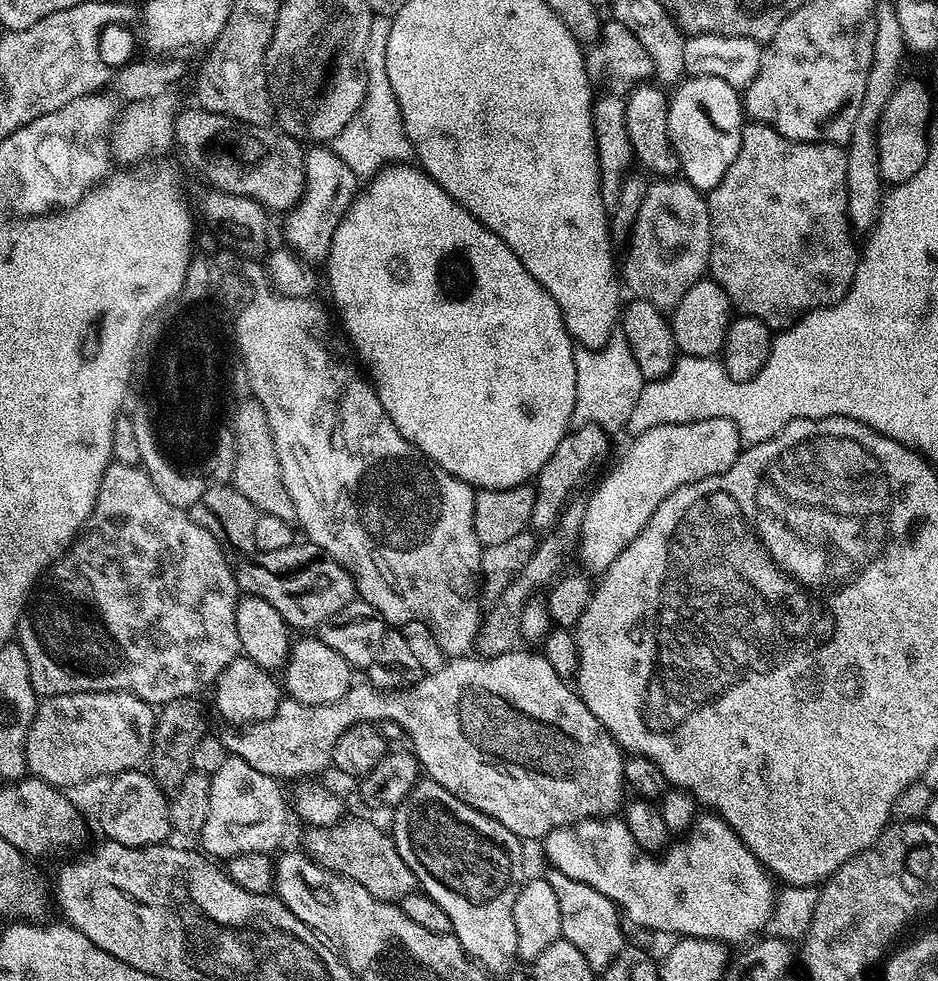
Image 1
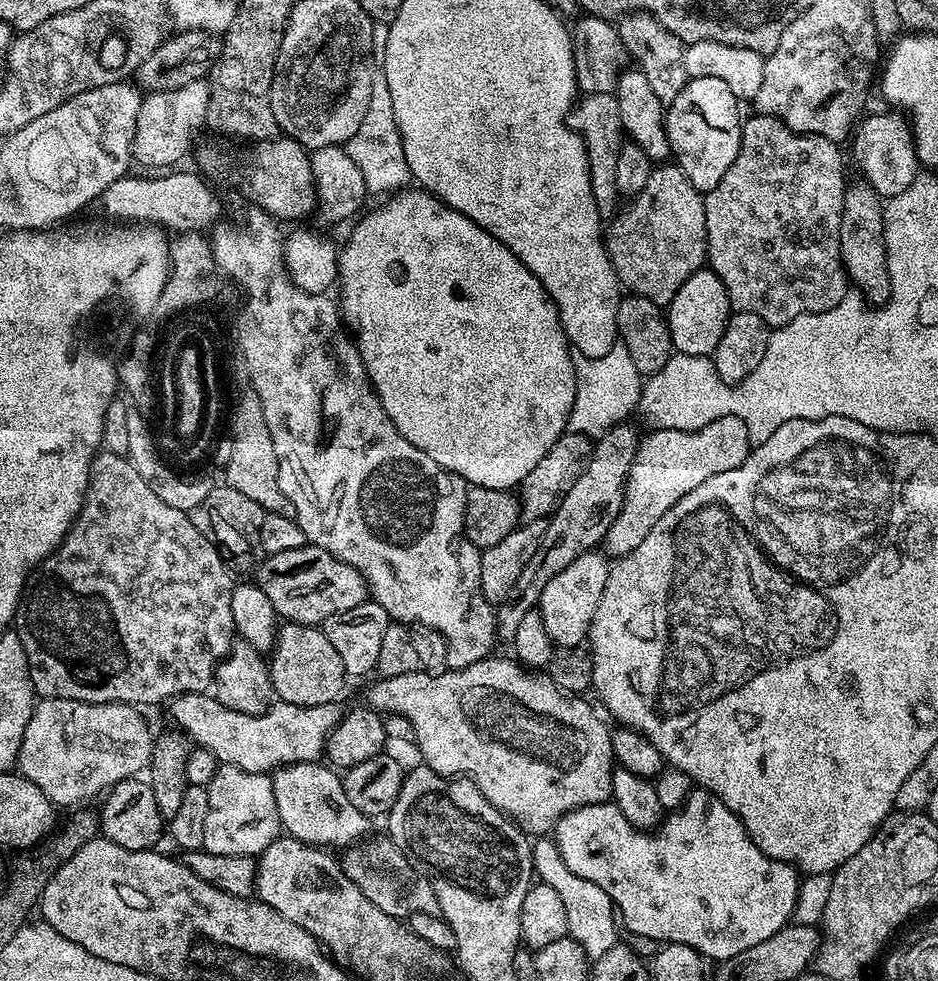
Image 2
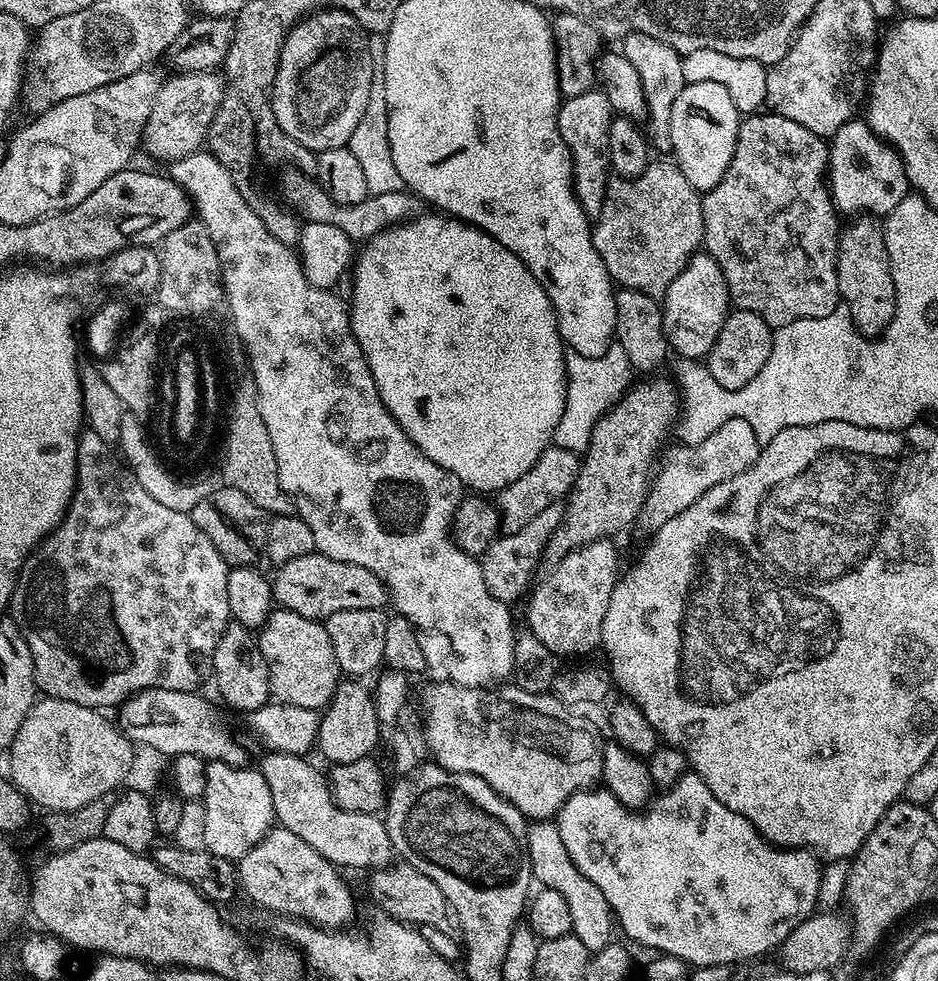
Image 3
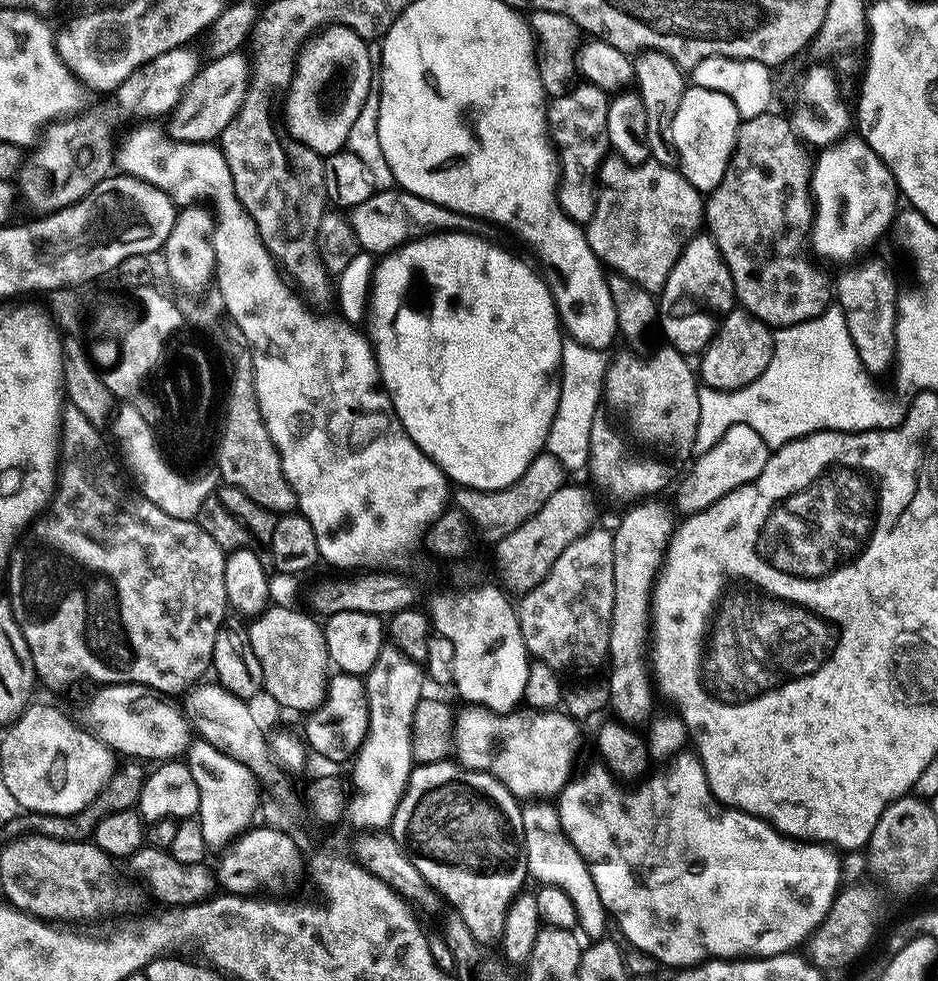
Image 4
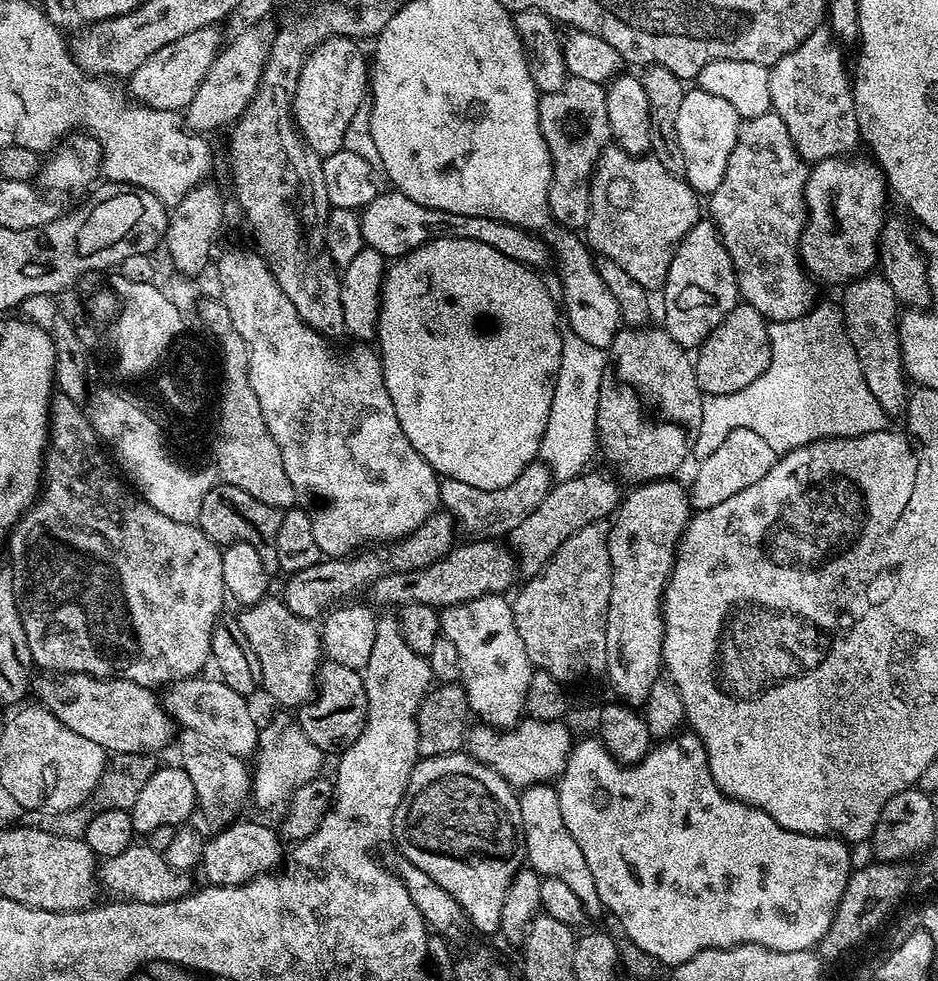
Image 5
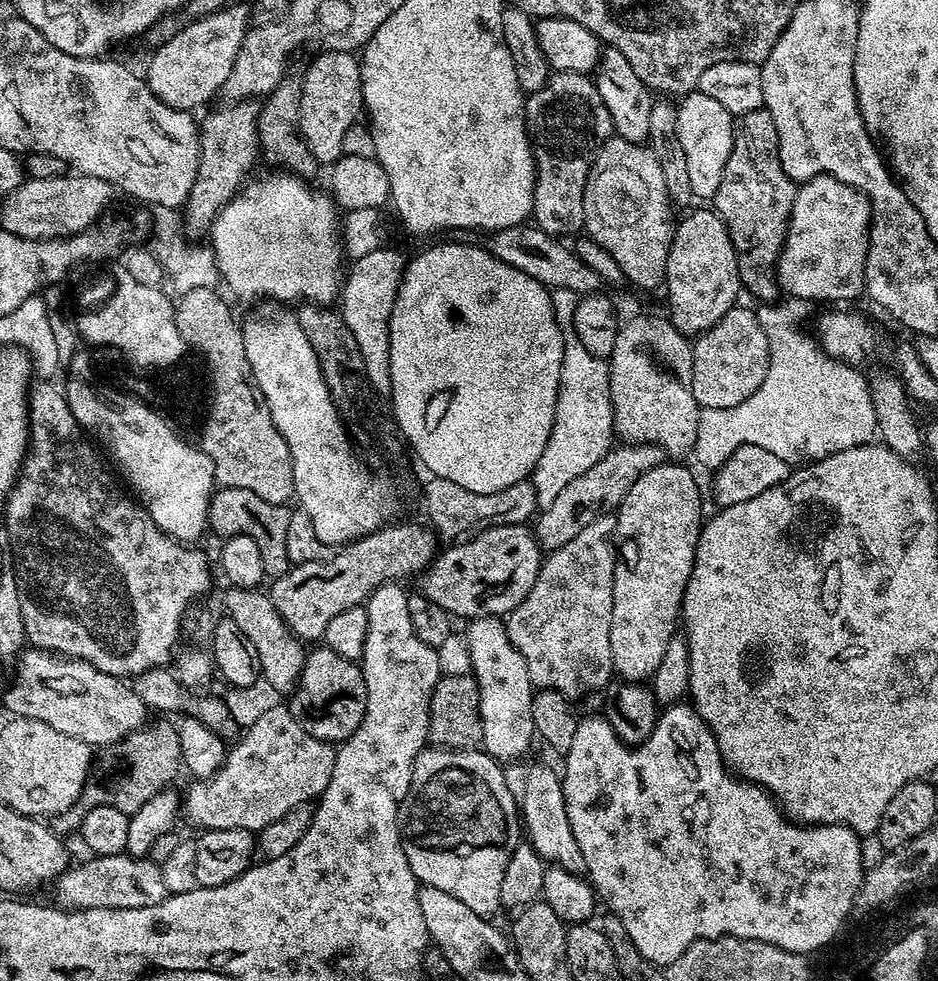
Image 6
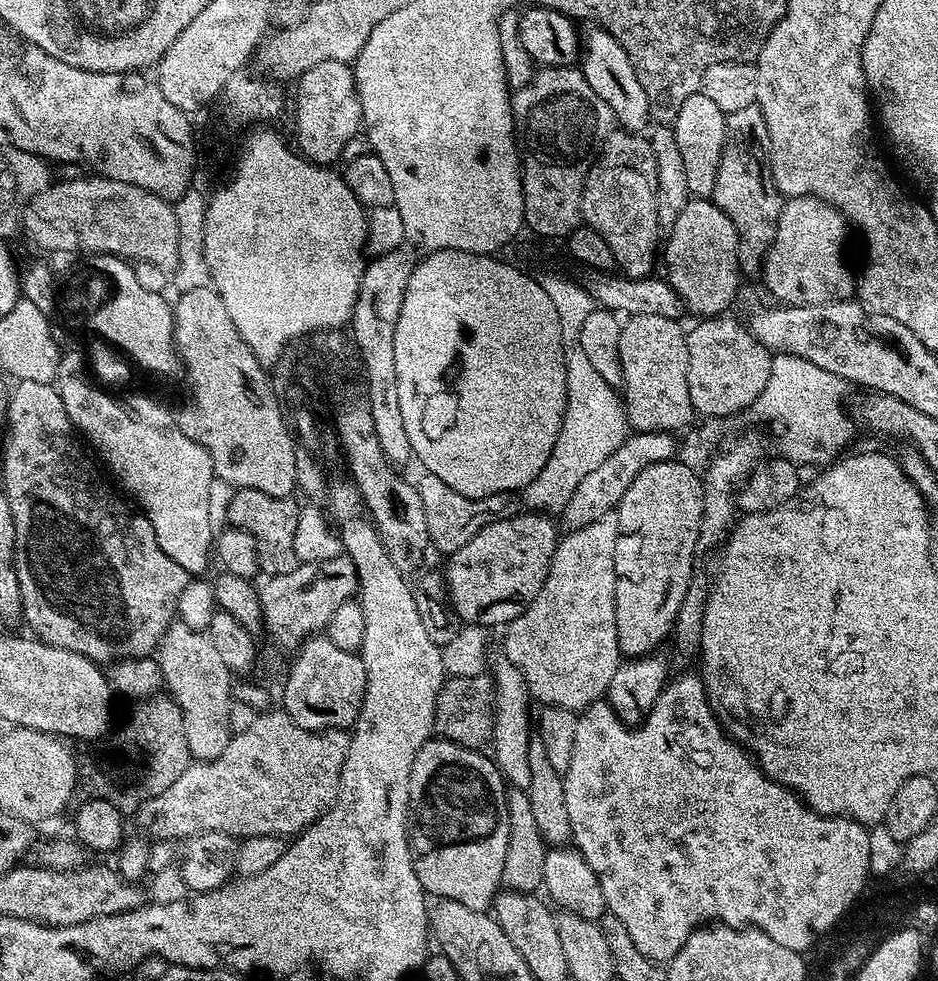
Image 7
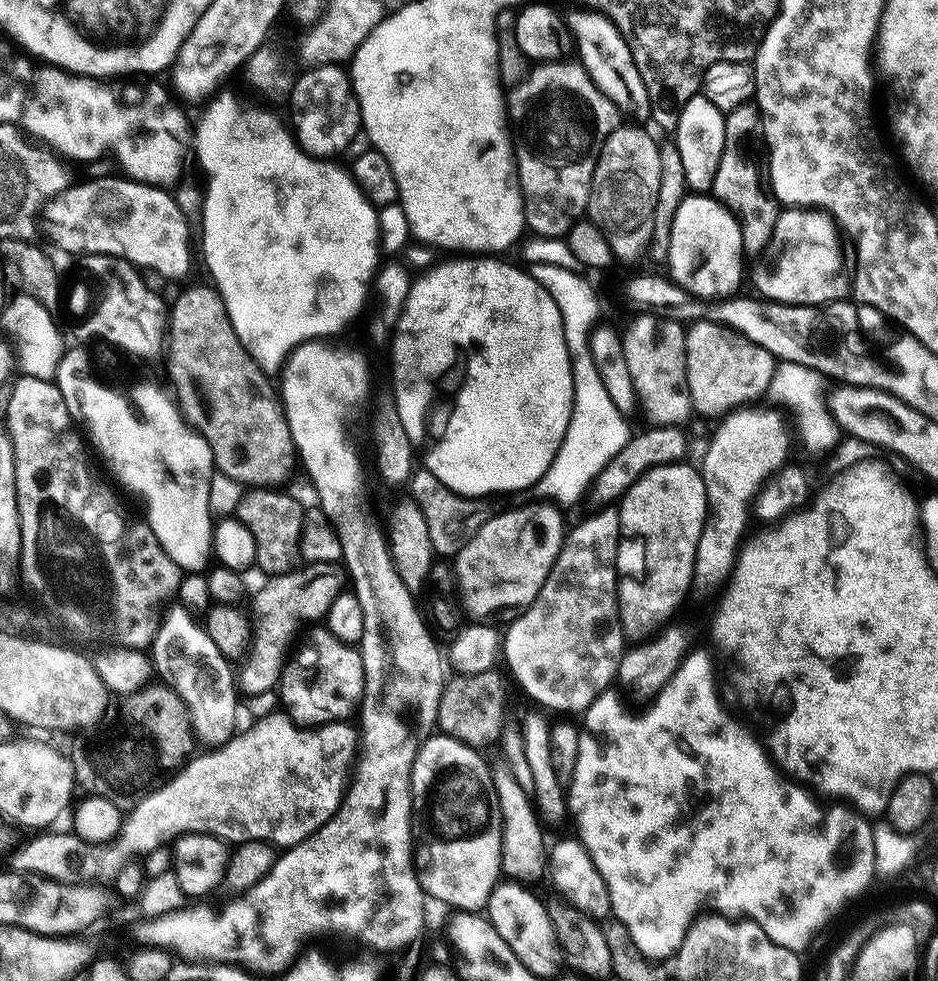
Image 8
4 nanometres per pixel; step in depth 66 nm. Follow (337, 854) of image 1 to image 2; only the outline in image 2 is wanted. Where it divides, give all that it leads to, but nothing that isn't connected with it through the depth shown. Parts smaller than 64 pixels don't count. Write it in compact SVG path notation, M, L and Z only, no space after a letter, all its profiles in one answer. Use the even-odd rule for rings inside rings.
M382 836L370 843L366 850L358 849L353 849L346 862L344 861L345 872L350 882L354 882L354 886L358 886L358 890L362 890L362 894L366 894L366 898L370 898L370 902L374 902L374 906L382 910L382 914L397 918L407 918L415 912L440 915L438 894L434 894L434 886L430 886L430 882L410 866L410 862L406 861L389 837Z

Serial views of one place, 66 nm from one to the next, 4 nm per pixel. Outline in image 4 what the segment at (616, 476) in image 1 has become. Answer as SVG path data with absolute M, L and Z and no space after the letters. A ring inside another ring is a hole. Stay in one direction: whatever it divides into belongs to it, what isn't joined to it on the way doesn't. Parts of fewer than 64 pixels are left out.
M736 423L727 428L726 432L711 448L701 453L692 463L692 472L685 473L679 481L676 494L676 506L682 514L701 512L708 508L718 498L724 497L730 490L739 485L753 481L765 468L770 449L768 444L756 430L745 423Z

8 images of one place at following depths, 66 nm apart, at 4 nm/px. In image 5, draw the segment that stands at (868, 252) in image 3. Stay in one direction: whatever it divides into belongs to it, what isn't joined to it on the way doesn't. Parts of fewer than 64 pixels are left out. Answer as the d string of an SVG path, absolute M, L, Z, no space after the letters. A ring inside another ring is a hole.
M869 274L851 281L843 292L844 330L862 366L866 386L870 386L870 394L874 394L874 398L889 417L896 418L899 412L901 415L907 409L910 384L906 379L904 359L900 356L900 322L898 311L896 312L898 301L894 290L890 282L884 280L883 275Z

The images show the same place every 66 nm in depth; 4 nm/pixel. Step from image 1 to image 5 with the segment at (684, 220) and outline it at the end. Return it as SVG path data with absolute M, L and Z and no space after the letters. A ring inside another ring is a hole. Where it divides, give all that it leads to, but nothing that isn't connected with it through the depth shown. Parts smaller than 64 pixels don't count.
M609 146L592 172L587 243L593 253L618 262L638 286L663 289L676 247L701 219L702 204L696 200L699 200L697 193L688 181L666 170L651 154L631 156L626 150Z

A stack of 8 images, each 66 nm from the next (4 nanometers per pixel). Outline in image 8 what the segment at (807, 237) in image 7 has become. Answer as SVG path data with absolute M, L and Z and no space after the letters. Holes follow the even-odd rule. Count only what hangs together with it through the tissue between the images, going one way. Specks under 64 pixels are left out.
M785 207L781 211L778 222L774 226L772 240L764 251L755 257L756 265L751 265L750 280L765 300L773 300L779 304L814 304L823 306L831 304L833 300L843 300L849 295L850 280L847 275L840 276L840 267L844 264L844 256L840 253L838 229L827 213L819 210L807 210Z

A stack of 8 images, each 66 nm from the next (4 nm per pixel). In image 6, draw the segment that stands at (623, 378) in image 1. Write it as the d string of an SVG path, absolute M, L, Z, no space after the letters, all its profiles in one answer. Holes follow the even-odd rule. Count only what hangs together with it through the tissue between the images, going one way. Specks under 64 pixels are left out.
M553 288L550 295L560 333L564 335L564 349L554 426L550 430L546 450L542 450L542 458L538 458L530 477L536 491L536 503L541 509L549 508L564 487L570 486L578 474L586 474L594 462L598 462L614 447L614 414L608 365L601 357L590 354L586 346L582 346L582 338L578 338L574 330L572 319L578 303L576 293L565 288Z

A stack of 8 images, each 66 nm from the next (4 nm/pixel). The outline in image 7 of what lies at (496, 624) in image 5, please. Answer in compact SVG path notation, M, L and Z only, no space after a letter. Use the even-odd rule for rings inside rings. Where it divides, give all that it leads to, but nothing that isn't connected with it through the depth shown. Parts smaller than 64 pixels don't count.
M506 658L493 659L490 664L492 683L496 686L496 703L490 741L491 759L501 776L511 787L527 790L530 786L530 762L528 761L528 700L530 693L522 674Z

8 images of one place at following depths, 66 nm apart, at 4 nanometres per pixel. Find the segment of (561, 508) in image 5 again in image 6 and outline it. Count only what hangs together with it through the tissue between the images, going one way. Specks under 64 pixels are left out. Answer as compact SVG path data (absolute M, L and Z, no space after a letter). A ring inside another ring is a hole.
M621 443L607 452L586 474L578 474L570 486L564 487L554 498L554 502L549 508L543 509L535 517L534 531L536 540L540 543L541 549L545 553L558 550L570 542L570 538L575 538L581 530L586 530L590 522L594 522L603 516L613 515L619 509L621 502L626 498L630 486L638 482L646 470L654 466L665 463L666 453L659 444L629 444Z

